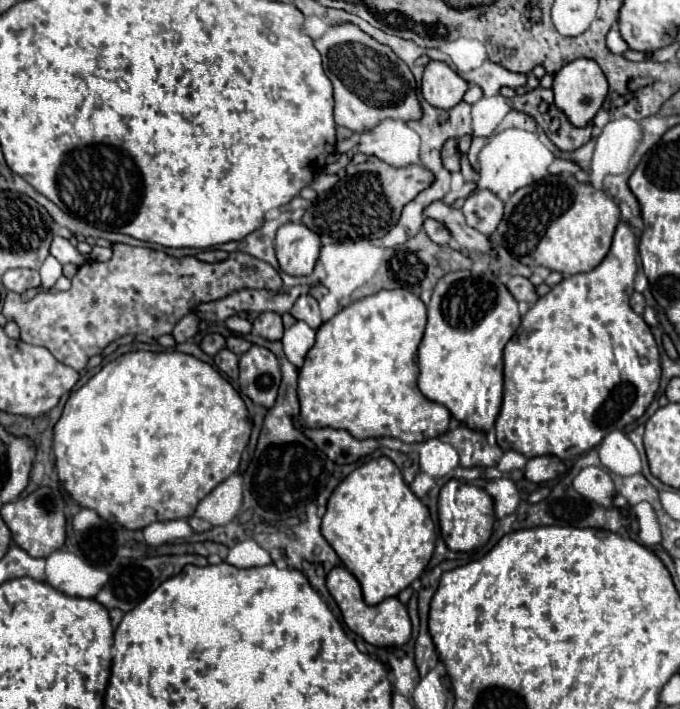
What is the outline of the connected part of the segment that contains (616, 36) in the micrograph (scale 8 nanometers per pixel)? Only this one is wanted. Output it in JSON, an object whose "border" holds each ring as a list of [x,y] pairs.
{"border":[[[612,27],[612,29],[608,31],[608,35],[606,35],[606,45],[608,45],[608,49],[610,49],[614,55],[622,55],[622,53],[628,49],[628,45],[626,45],[626,41],[622,39],[618,27]]]}

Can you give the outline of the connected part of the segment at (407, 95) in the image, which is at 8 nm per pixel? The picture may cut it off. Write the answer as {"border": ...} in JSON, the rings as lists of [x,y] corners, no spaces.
{"border":[[[338,23],[314,41],[322,55],[324,71],[334,83],[334,119],[338,125],[354,133],[370,131],[384,119],[418,121],[422,105],[418,99],[418,83],[408,65],[394,55],[388,45],[378,43],[354,23]]]}

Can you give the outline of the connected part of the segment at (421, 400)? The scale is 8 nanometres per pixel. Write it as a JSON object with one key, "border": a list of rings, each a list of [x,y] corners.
{"border":[[[380,291],[358,299],[338,311],[316,331],[316,343],[308,351],[298,377],[300,421],[308,429],[344,429],[356,439],[394,437],[404,443],[420,443],[448,431],[450,411],[426,399],[418,389],[418,345],[426,327],[426,305],[410,291]]]}

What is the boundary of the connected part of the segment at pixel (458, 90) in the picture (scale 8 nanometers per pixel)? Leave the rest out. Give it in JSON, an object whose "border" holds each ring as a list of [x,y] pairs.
{"border":[[[430,61],[422,77],[424,99],[438,109],[452,109],[468,91],[468,81],[442,61]]]}

